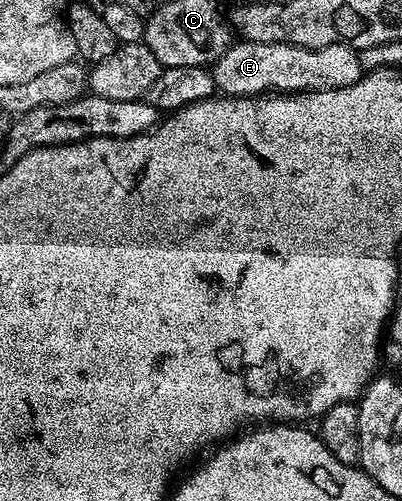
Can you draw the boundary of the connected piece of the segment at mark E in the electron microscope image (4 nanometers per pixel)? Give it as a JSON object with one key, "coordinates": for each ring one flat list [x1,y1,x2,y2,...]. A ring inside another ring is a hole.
{"coordinates":[[234,41,227,52,219,61,211,67,214,87,222,95,231,98,255,98,274,94,308,94,310,90,334,90,335,88,347,88,358,82,363,69,360,66,358,51,352,46,343,44,331,44,327,48,312,50,295,44,283,44,282,42,246,42]]}

